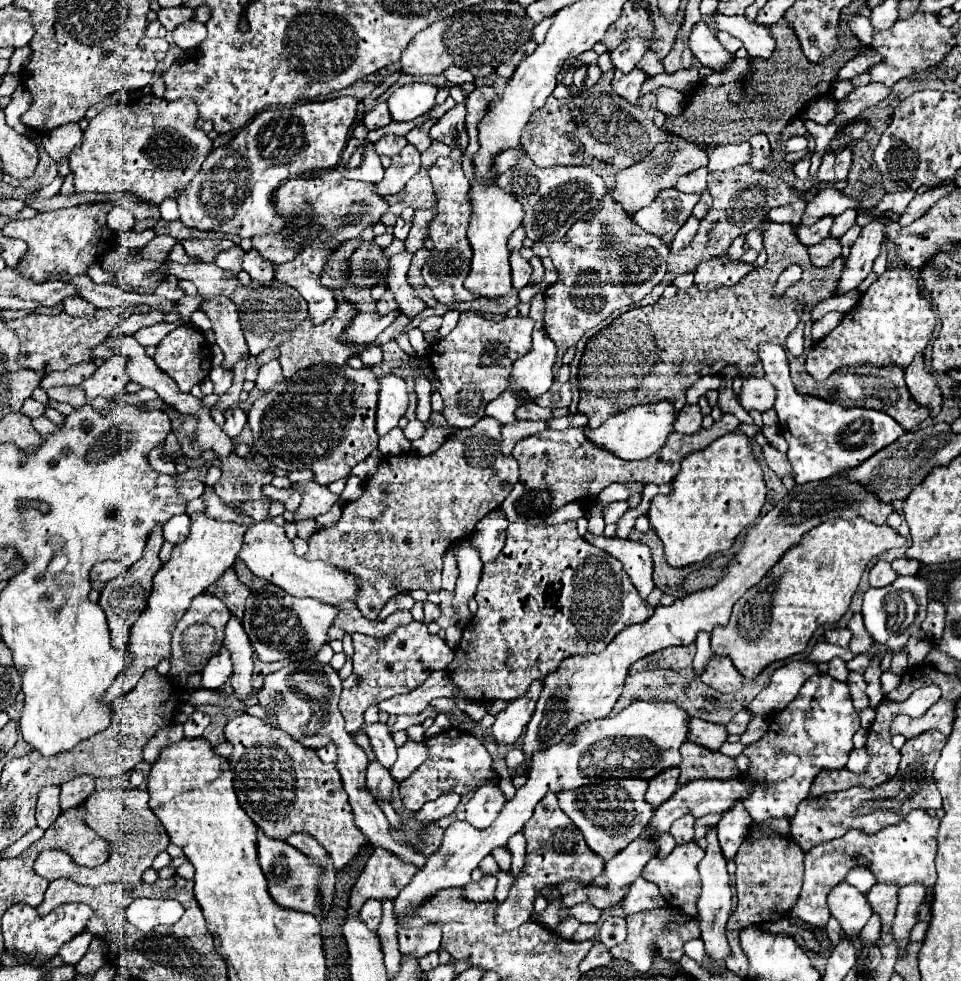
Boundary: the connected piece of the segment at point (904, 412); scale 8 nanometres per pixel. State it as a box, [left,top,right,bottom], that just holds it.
[790,316,930,430]

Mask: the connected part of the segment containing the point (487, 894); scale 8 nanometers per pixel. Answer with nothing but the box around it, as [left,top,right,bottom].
[464,876,496,902]

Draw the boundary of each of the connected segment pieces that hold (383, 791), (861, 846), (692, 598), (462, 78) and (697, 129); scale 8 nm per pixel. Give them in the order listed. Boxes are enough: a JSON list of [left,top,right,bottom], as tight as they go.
[[366,760,394,802],[790,810,940,928],[518,478,892,774],[444,66,474,86],[666,18,854,148]]

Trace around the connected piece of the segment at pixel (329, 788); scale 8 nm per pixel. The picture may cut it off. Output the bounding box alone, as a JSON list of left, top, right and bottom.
[224,714,368,870]

